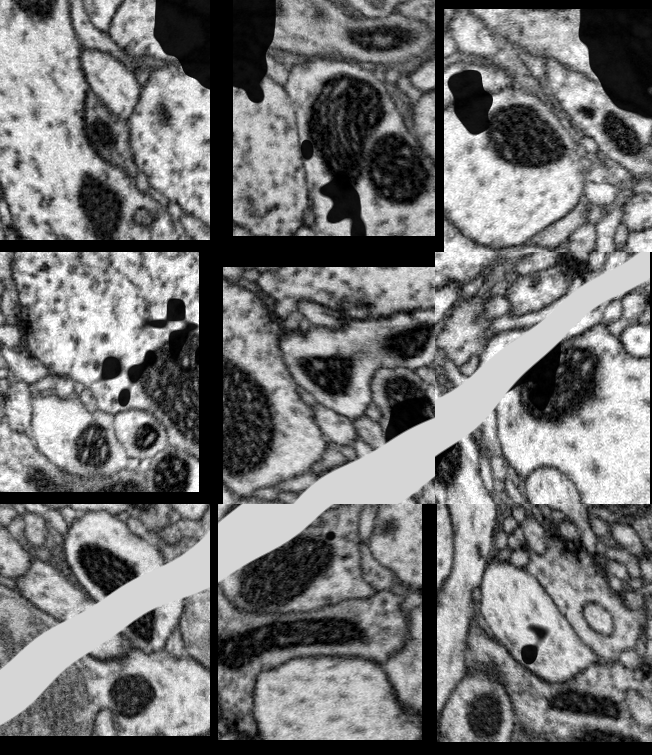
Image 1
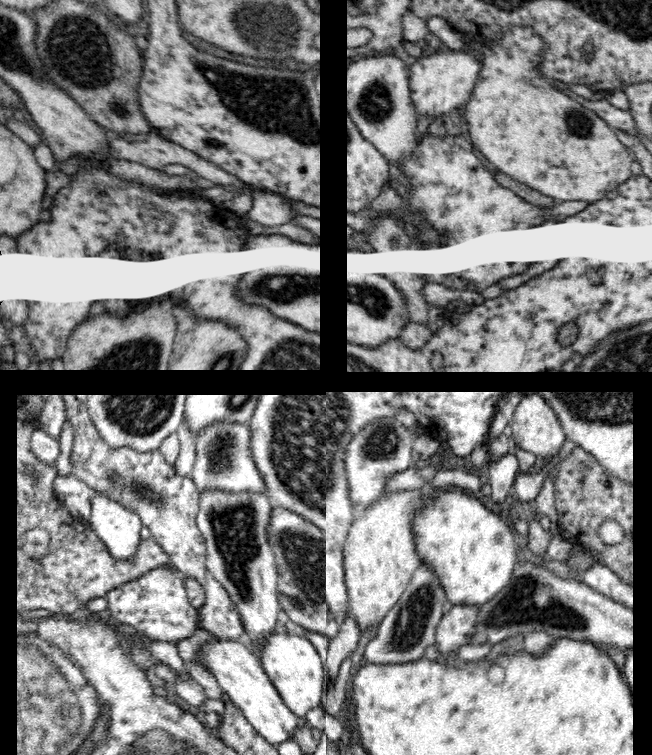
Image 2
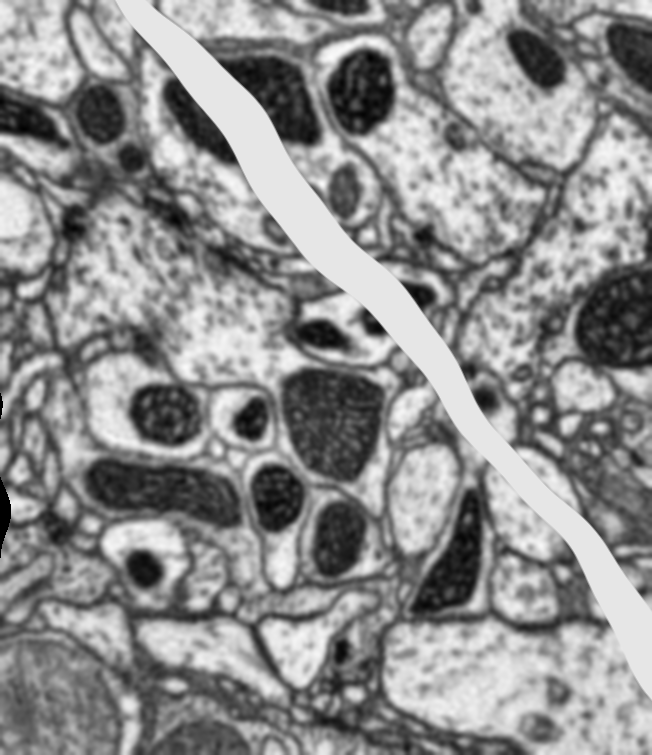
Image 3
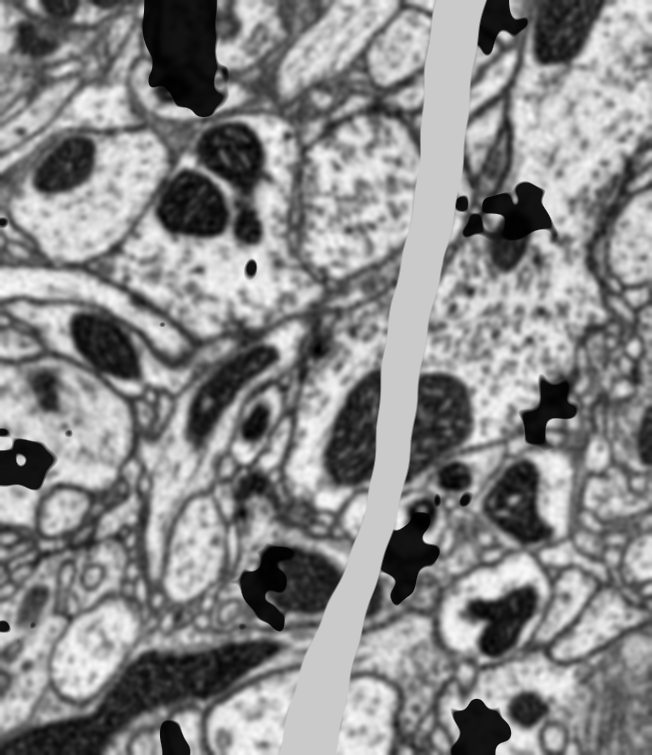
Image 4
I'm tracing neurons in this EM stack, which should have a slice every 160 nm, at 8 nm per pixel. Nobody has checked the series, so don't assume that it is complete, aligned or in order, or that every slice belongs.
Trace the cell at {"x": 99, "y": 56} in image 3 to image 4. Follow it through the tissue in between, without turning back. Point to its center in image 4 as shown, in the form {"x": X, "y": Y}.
{"x": 474, "y": 141}

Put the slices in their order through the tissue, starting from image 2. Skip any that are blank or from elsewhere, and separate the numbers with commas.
2, 3, 1, 4

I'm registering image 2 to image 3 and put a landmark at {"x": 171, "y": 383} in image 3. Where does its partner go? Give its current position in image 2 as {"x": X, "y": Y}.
{"x": 139, "y": 353}

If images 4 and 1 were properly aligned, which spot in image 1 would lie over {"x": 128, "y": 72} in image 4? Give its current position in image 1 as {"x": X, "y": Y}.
{"x": 453, "y": 46}

